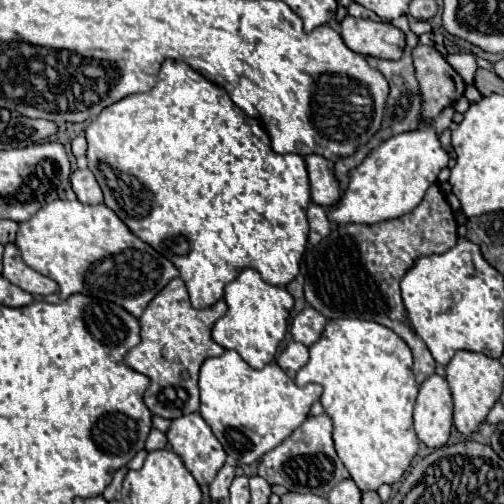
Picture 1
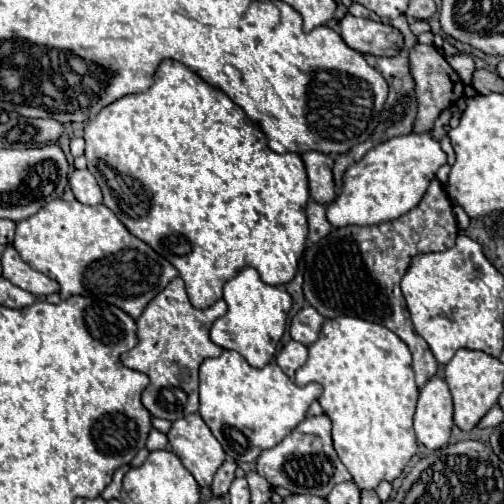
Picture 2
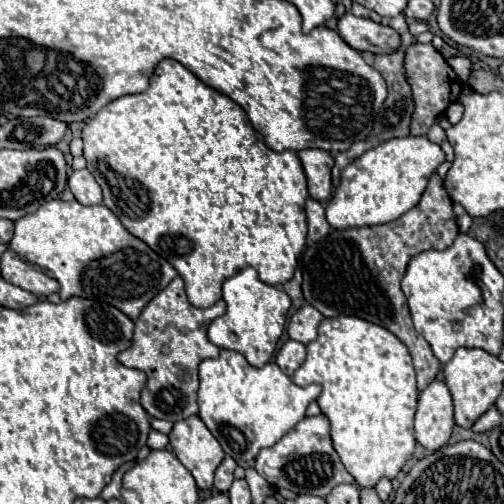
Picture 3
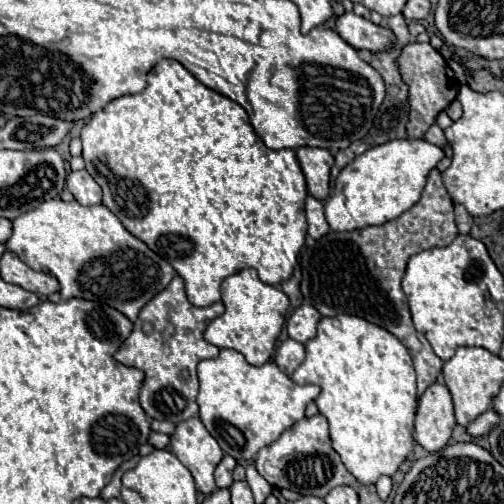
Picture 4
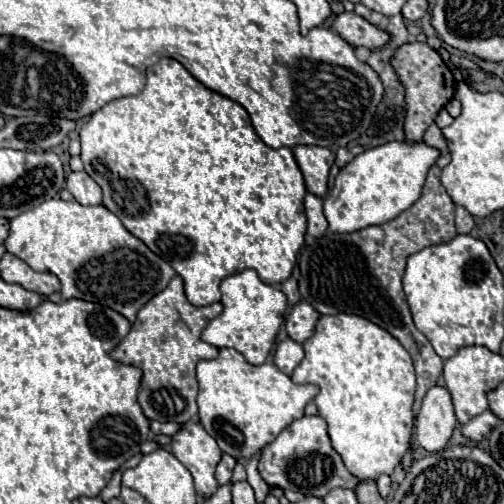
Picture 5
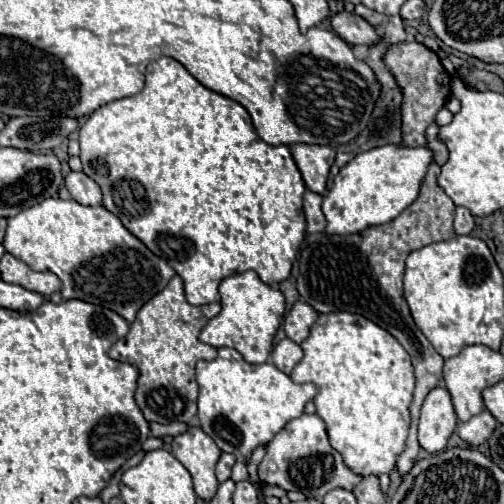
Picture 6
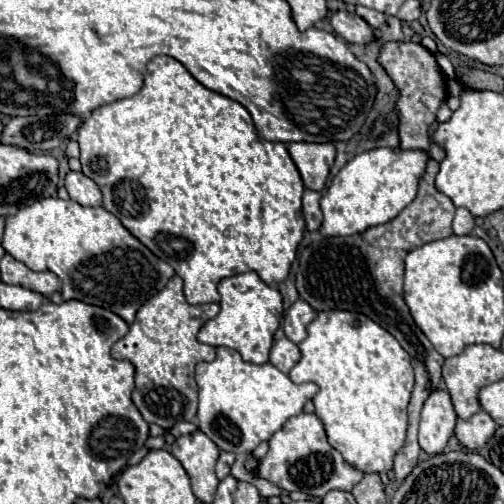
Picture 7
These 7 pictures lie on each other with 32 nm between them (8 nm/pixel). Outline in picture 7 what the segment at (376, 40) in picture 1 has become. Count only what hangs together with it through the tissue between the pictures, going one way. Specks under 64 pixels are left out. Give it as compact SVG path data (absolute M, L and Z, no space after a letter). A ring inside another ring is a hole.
M346 10L332 14L330 24L334 32L350 44L368 44L368 40L372 40L374 36L374 30L370 28L370 24L364 18L356 14L348 14Z

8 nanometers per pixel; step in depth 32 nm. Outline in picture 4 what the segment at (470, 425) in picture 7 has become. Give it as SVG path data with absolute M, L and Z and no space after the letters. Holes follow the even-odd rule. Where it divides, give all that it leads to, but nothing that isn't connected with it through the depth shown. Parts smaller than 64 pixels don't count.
M486 410L484 414L480 414L474 422L470 422L470 426L466 428L472 436L484 436L484 434L488 434L496 424L500 422L500 416L498 416L498 412L496 410Z

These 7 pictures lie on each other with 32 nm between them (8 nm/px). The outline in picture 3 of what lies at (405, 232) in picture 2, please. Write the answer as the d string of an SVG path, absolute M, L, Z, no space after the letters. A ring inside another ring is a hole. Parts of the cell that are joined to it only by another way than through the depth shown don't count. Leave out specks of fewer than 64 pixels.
M434 174L422 194L422 200L398 220L380 226L332 230L324 240L310 244L302 254L304 298L326 318L352 314L378 326L386 326L408 346L414 360L418 388L422 390L436 378L440 362L432 354L430 344L412 326L408 304L400 292L400 280L406 272L408 260L416 256L416 252L426 252L428 248L448 248L456 236L458 224L452 212L452 200L440 176Z

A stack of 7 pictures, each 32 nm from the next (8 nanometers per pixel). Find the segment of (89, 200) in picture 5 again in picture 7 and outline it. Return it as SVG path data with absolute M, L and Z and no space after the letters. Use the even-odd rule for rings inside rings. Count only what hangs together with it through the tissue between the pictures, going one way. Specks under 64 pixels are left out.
M68 172L64 178L66 190L70 198L82 206L100 206L102 204L102 192L94 180L84 176L82 172Z

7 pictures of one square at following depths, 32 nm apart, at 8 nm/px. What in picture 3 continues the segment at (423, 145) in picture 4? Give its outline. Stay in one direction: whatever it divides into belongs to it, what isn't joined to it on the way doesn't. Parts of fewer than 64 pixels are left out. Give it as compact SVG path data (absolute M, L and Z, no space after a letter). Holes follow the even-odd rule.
M404 136L404 138L378 144L376 148L364 152L358 160L354 160L350 166L344 168L340 186L336 188L332 200L326 202L326 220L330 222L332 228L342 230L342 228L354 228L354 226L386 224L400 218L404 212L408 212L420 202L420 196L428 186L428 176L432 176L432 172L436 172L444 160L446 160L446 154L428 136Z

